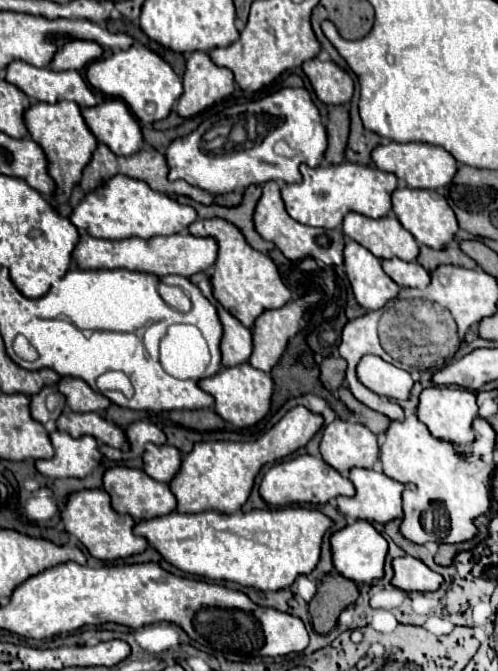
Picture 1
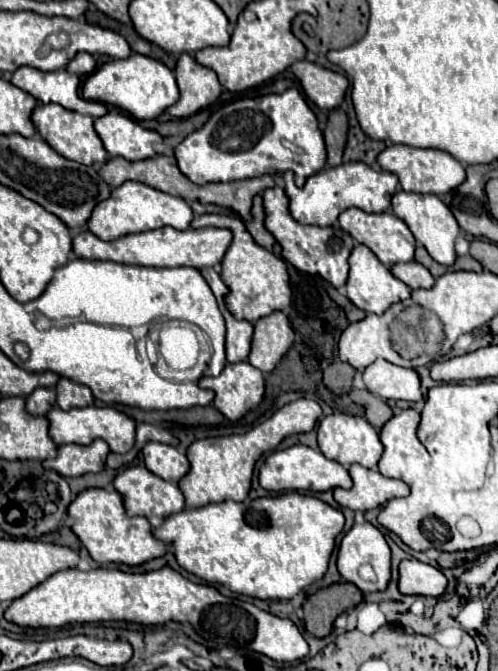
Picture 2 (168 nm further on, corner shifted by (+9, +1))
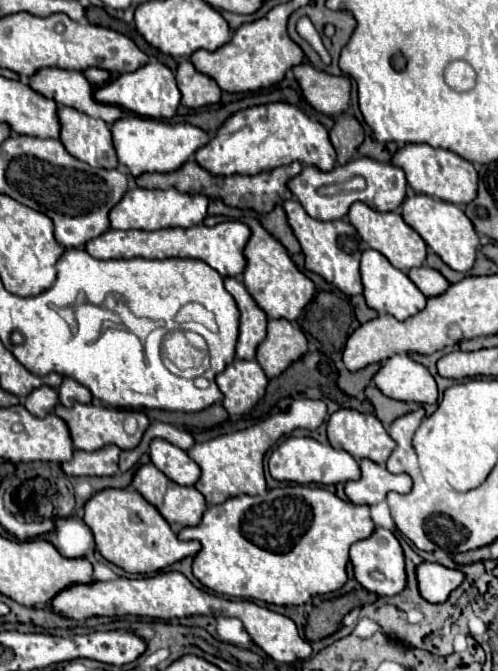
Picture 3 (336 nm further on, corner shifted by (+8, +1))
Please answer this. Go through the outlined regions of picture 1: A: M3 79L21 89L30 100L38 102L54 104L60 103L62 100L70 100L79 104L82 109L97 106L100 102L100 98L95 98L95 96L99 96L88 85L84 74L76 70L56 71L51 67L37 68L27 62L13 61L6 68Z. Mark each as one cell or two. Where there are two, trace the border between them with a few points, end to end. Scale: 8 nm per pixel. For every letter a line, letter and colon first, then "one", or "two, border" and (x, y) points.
A: one

